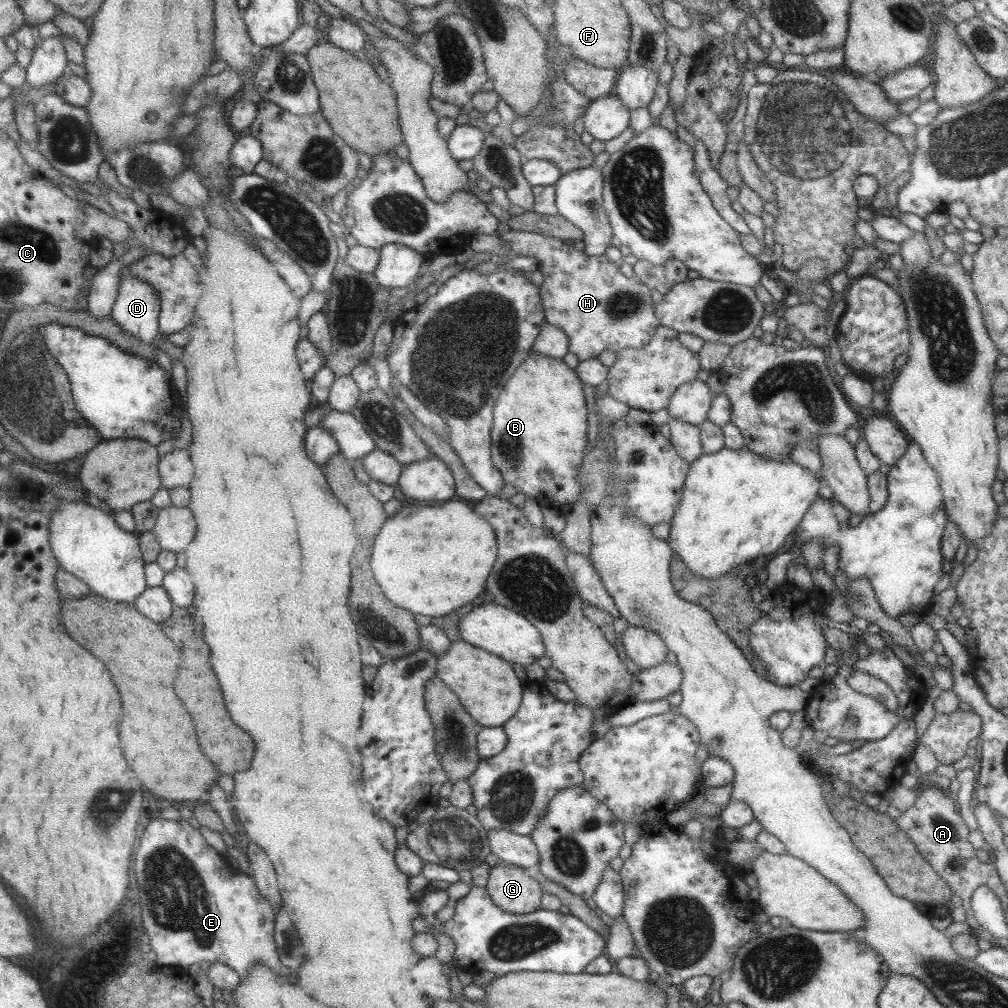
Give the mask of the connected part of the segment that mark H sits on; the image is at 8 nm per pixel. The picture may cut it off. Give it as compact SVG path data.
M511 229L499 238L508 241L512 254L516 253L516 256L520 257L534 257L538 260L538 268L545 277L540 289L545 320L566 333L569 351L576 354L579 362L598 358L604 350L614 350L617 353L626 348L640 350L652 340L654 333L661 325L652 302L652 289L642 284L637 277L628 278L622 274L619 262L610 261L606 255L588 256L584 251L565 244L562 239L525 230Z

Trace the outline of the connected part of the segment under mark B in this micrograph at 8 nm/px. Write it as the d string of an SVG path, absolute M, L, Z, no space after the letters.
M531 350L508 379L498 401L494 405L491 428L492 464L500 471L505 484L514 486L525 498L537 500L542 507L558 506L561 509L573 506L580 498L579 470L584 462L588 446L588 408L583 382L560 358L550 358Z

